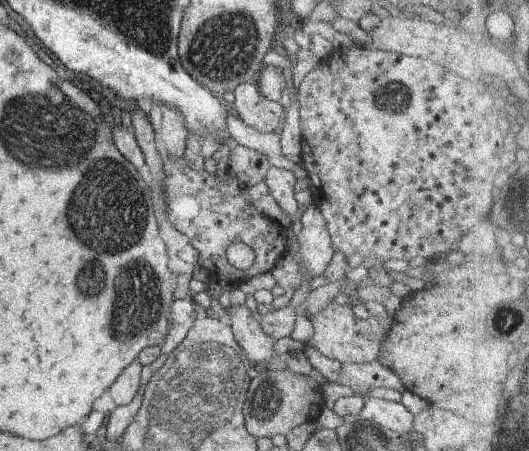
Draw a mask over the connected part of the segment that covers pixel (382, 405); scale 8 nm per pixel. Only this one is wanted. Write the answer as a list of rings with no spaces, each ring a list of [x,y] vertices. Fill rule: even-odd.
[[[376,400],[376,402],[366,402],[361,409],[362,418],[392,432],[410,432],[413,429],[415,416],[402,403]]]

